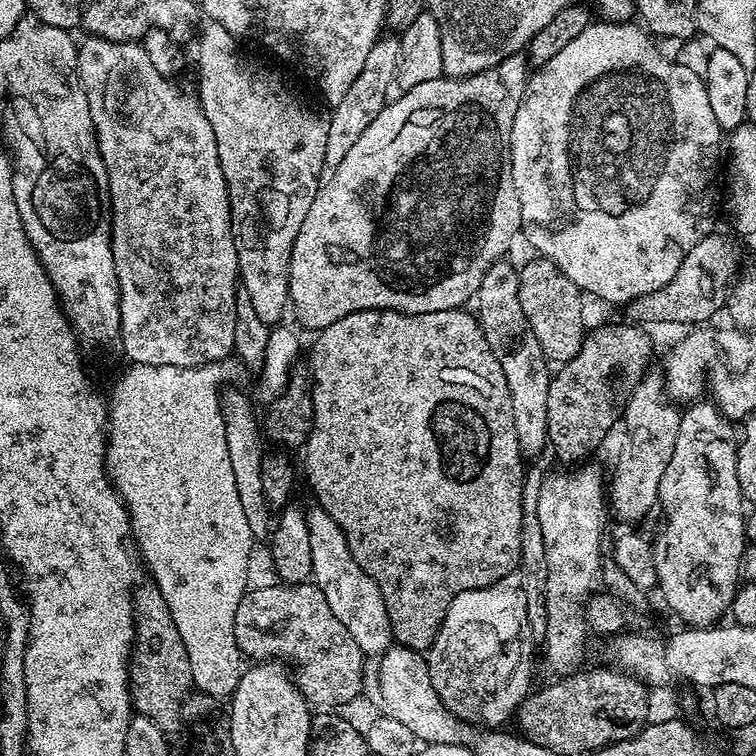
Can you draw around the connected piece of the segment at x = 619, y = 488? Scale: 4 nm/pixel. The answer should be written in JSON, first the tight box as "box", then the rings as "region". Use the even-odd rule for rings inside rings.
{"box":[610,375,681,526],"region":[[[645,375],[631,390],[632,397],[624,408],[624,420],[628,423],[628,437],[616,456],[616,469],[612,472],[612,488],[610,484],[610,512],[620,520],[625,520],[625,525],[632,526],[635,520],[640,520],[648,511],[655,509],[659,498],[659,482],[666,466],[669,465],[670,456],[674,451],[675,438],[678,437],[681,413],[675,410],[673,403],[666,397],[664,381],[659,375]]]}

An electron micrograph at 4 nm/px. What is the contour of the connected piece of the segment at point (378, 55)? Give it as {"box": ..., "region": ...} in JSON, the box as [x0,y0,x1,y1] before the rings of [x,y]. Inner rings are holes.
{"box":[325,34,400,166],"region":[[[384,34],[377,40],[376,45],[366,54],[366,62],[362,62],[362,70],[358,78],[350,85],[350,90],[342,94],[342,102],[338,102],[332,109],[332,116],[327,117],[328,133],[326,134],[326,158],[325,165],[334,166],[342,162],[346,150],[354,146],[362,130],[378,118],[386,103],[386,86],[390,84],[390,78],[394,78],[396,64],[400,60],[400,37],[396,34]],[[392,35],[392,36],[388,36]]]}

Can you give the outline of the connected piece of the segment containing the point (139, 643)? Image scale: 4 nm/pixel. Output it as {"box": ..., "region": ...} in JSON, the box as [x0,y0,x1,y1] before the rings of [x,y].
{"box":[128,582,193,734],"region":[[[151,582],[137,583],[132,593],[132,623],[134,639],[132,655],[128,662],[128,695],[131,697],[133,709],[139,715],[148,717],[160,725],[161,732],[171,734],[180,732],[180,703],[193,687],[190,675],[190,662],[186,654],[186,646],[182,646],[182,638],[162,594]]]}

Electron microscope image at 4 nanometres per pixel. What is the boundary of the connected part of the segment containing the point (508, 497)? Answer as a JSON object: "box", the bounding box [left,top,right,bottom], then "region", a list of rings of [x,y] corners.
{"box":[302,308,526,654],"region":[[[464,308],[438,310],[426,314],[406,314],[394,310],[358,310],[354,314],[346,314],[346,318],[338,318],[338,322],[334,322],[330,326],[319,329],[315,336],[316,341],[312,344],[312,353],[308,356],[308,372],[312,375],[312,380],[310,379],[310,427],[307,440],[302,445],[304,472],[308,475],[308,484],[316,494],[315,503],[324,508],[326,514],[330,514],[330,518],[341,528],[342,534],[345,535],[346,542],[349,544],[353,561],[377,583],[378,590],[381,591],[384,599],[386,614],[389,615],[389,622],[392,624],[391,635],[394,637],[395,643],[402,644],[405,648],[413,648],[415,652],[421,654],[427,653],[442,626],[450,602],[454,602],[454,598],[466,590],[485,588],[493,581],[500,580],[501,577],[511,573],[517,567],[520,559],[520,535],[522,534],[522,514],[524,513],[522,494],[524,493],[526,468],[520,465],[522,453],[518,446],[518,434],[514,434],[514,410],[510,410],[510,386],[506,386],[506,374],[502,374],[502,366],[498,362],[494,350],[490,350],[490,342],[486,342],[486,334],[482,334],[479,319]]]}

